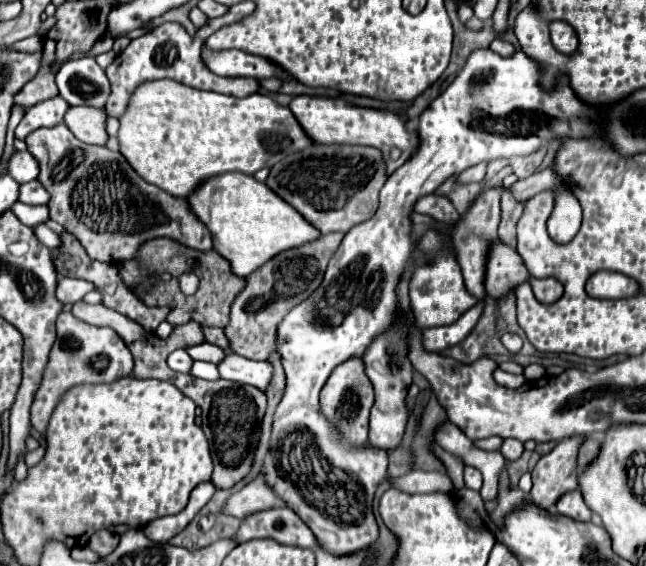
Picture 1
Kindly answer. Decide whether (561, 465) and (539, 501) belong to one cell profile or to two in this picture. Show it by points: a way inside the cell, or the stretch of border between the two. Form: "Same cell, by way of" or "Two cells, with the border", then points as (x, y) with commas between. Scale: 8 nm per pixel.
Same cell, by way of (551, 481)

